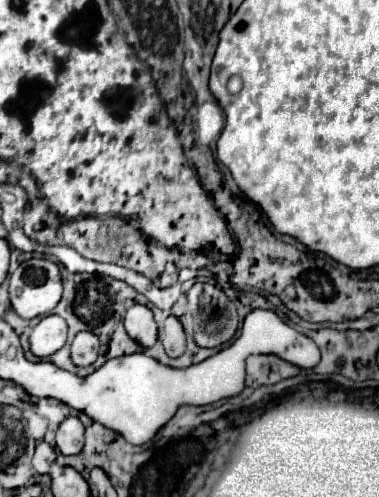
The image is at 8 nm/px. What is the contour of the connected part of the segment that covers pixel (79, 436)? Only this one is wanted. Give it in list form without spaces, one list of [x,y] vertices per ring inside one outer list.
[[[68,417],[56,431],[56,445],[64,455],[78,455],[84,447],[84,425],[78,417]]]

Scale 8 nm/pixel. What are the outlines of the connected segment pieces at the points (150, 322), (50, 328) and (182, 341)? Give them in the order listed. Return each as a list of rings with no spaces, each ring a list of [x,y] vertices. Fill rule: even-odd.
[[[132,305],[124,319],[126,333],[142,347],[152,347],[156,343],[156,321],[146,305]]]
[[[58,315],[44,317],[30,333],[30,351],[36,357],[48,357],[60,351],[66,343],[68,327]]]
[[[168,317],[164,321],[164,335],[162,335],[164,351],[168,357],[180,357],[186,349],[186,337],[182,323],[176,317]]]

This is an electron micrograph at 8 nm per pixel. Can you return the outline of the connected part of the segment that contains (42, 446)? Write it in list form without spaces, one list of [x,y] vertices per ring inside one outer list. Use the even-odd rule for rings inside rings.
[[[40,441],[36,445],[36,453],[34,453],[34,459],[32,459],[32,465],[38,473],[48,473],[52,463],[56,459],[56,451],[46,443],[46,441]]]

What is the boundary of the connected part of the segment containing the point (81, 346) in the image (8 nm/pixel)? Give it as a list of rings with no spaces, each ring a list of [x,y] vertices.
[[[80,331],[72,341],[72,361],[78,367],[88,367],[98,357],[98,339],[90,331]]]

